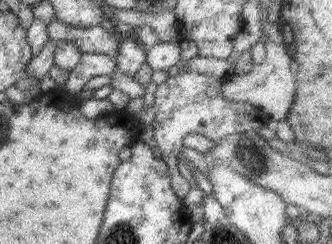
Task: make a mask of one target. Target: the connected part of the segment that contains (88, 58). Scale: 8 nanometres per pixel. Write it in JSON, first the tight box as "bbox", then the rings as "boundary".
{"bbox":[57,53,117,94],"boundary":[[[83,53],[78,65],[70,71],[70,76],[63,86],[57,86],[69,92],[76,94],[80,92],[86,83],[96,76],[114,75],[116,71],[117,60],[107,54]]]}

